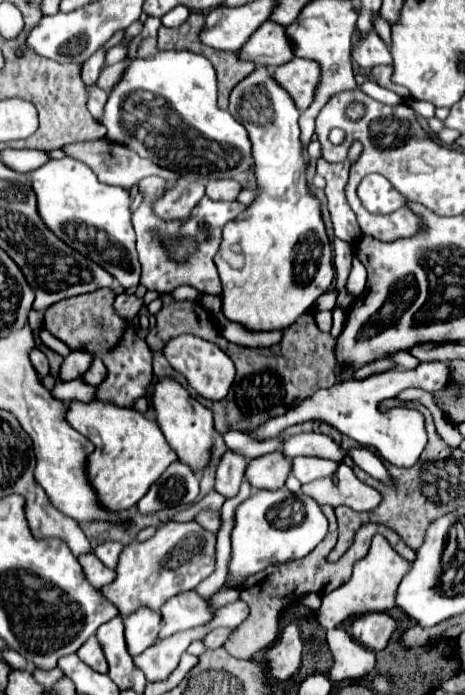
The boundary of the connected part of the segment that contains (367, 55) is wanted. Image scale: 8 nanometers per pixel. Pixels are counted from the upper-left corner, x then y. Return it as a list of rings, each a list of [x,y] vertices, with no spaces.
[[[368,33],[360,43],[354,43],[352,59],[362,69],[372,69],[376,65],[392,65],[390,51],[376,33]]]

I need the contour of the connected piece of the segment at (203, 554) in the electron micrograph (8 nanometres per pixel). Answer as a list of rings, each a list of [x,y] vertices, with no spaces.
[[[170,521],[158,527],[156,535],[144,543],[132,541],[124,547],[118,567],[116,581],[102,589],[104,597],[112,601],[120,615],[126,617],[140,607],[160,611],[160,607],[174,595],[194,589],[216,569],[216,537],[202,529],[196,521]]]

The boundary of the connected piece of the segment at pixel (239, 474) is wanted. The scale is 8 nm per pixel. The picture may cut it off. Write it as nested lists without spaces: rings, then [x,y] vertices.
[[[226,451],[218,471],[216,471],[216,491],[224,495],[226,499],[236,497],[240,491],[240,483],[244,481],[244,471],[246,471],[246,459],[234,451]]]

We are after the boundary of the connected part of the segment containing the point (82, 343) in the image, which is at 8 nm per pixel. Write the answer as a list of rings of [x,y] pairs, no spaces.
[[[104,287],[104,289],[96,289],[92,293],[84,293],[78,297],[58,301],[58,303],[50,305],[50,309],[44,311],[44,327],[54,337],[64,341],[70,349],[86,347],[94,355],[102,355],[120,339],[122,329],[124,329],[122,317],[118,317],[118,313],[114,311],[114,297],[116,297],[114,289]]]

